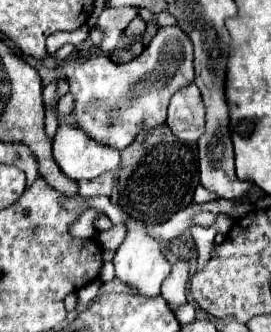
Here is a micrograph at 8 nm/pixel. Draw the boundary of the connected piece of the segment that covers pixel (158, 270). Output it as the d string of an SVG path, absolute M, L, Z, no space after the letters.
M126 221L124 223L128 229L128 235L124 239L124 243L118 247L116 257L114 257L114 267L116 267L116 275L126 283L138 289L138 295L146 295L146 297L154 297L160 295L160 285L162 281L168 277L170 273L170 261L164 255L164 249L160 245L160 241L156 241L150 235L148 223L144 221Z

